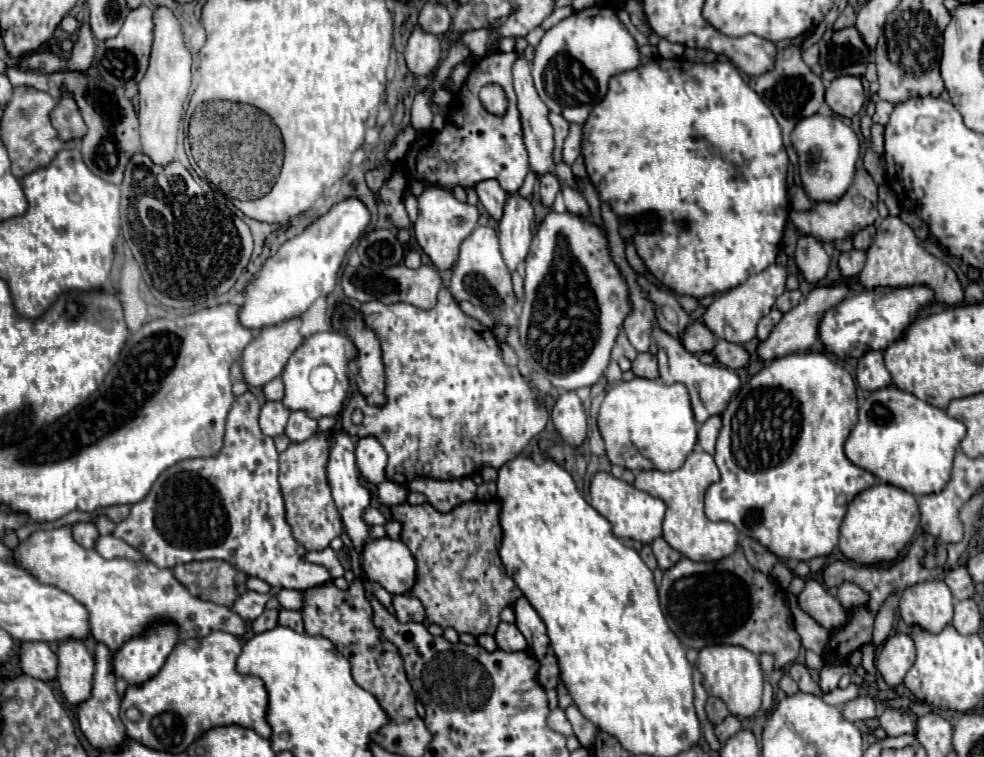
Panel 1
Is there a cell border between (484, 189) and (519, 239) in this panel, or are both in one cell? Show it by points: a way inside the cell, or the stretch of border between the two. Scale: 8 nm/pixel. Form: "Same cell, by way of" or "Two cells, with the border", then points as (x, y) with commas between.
Two cells, with the border (499, 223), (502, 219), (502, 216), (504, 215), (504, 208), (509, 194)

